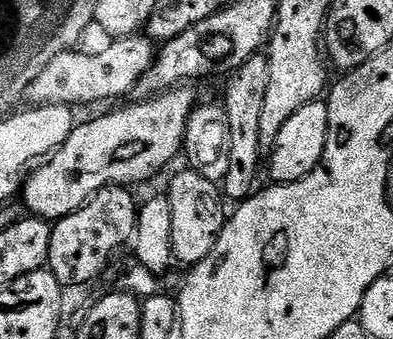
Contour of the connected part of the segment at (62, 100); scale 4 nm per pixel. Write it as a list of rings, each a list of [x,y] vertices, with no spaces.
[[[138,34],[115,39],[111,44],[114,45],[103,52],[61,52],[59,56],[52,58],[52,62],[48,62],[42,73],[27,86],[25,99],[30,100],[29,103],[34,106],[75,106],[74,104],[98,104],[101,100],[118,100],[121,96],[129,97],[136,82],[153,64],[155,45]]]

